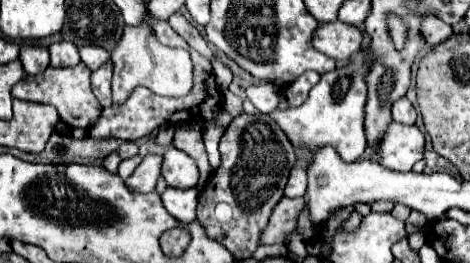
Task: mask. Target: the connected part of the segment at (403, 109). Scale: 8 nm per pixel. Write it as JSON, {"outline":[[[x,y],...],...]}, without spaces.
{"outline":[[[401,98],[399,102],[395,102],[391,112],[393,112],[393,120],[399,124],[415,124],[417,120],[417,110],[407,98]]]}

